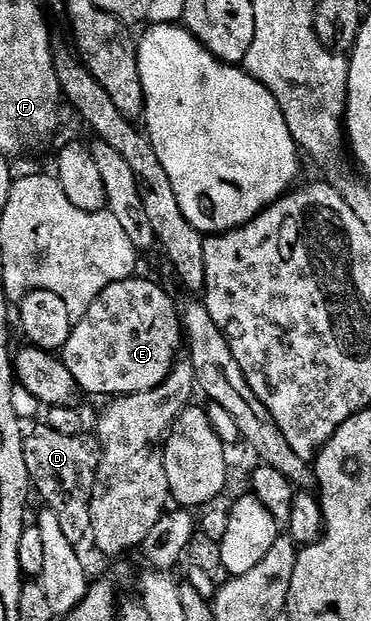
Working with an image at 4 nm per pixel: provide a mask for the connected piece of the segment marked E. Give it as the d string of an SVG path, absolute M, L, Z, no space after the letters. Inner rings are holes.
M134 276L108 286L87 308L87 312L73 323L73 331L59 357L70 369L80 389L89 394L138 394L147 392L172 372L183 350L183 331L179 319L179 308L157 282L148 282L142 276Z

